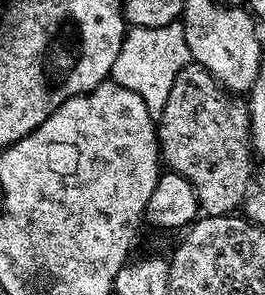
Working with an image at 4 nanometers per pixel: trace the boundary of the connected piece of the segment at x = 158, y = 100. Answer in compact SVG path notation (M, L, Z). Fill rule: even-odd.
M174 21L164 27L129 27L122 40L120 54L113 63L111 79L134 93L140 94L142 100L152 112L160 110L167 100L172 82L180 70L191 63L186 31L181 21Z

